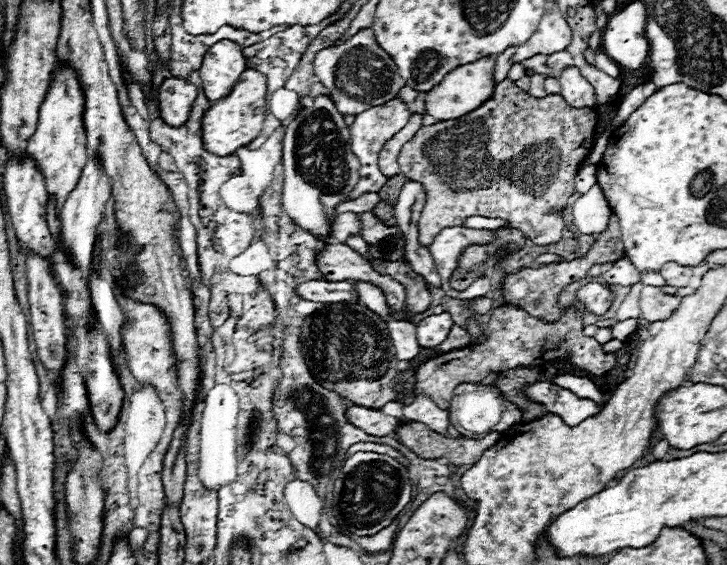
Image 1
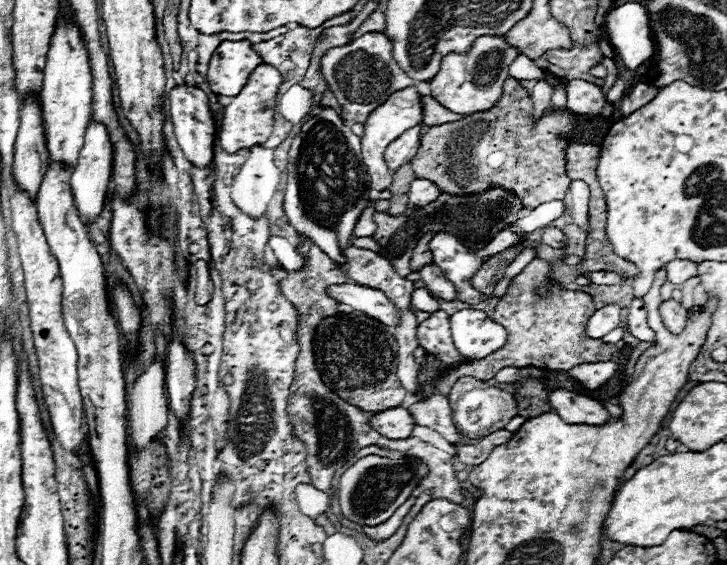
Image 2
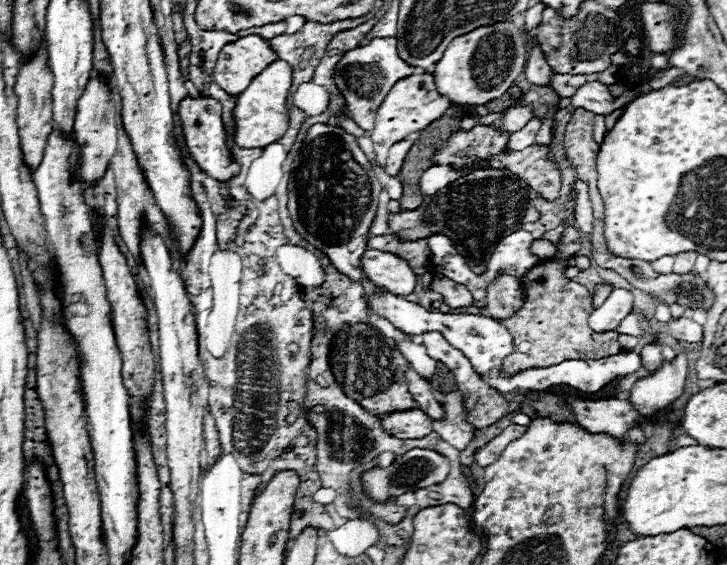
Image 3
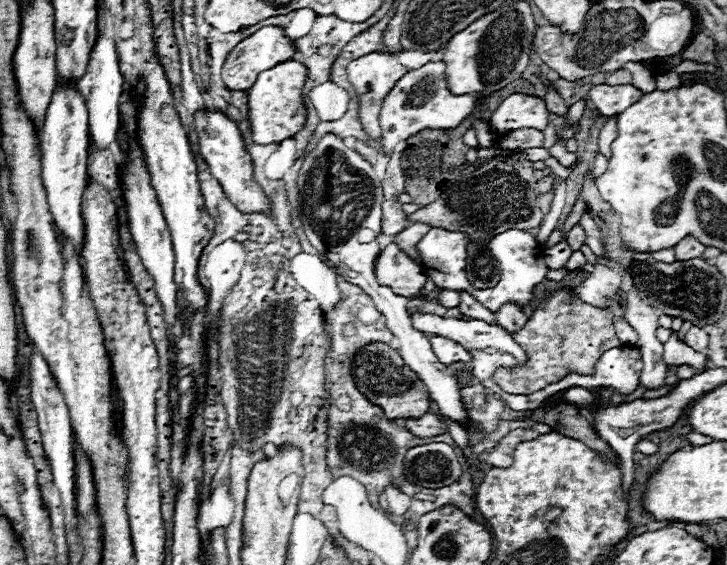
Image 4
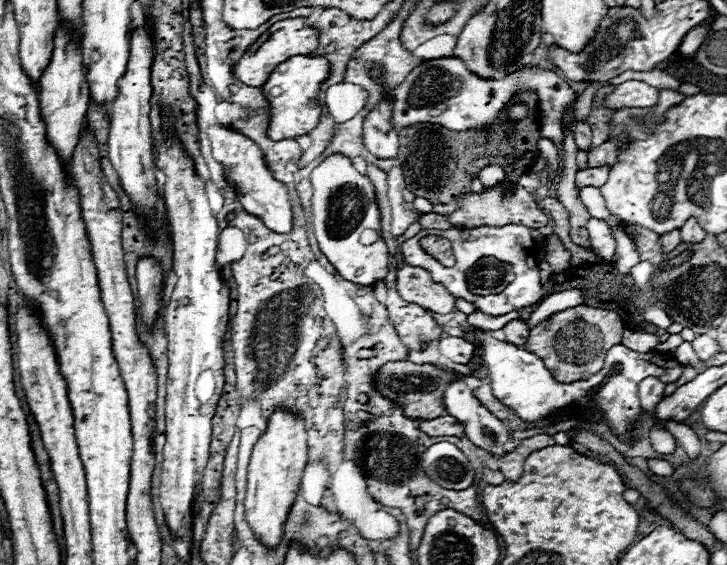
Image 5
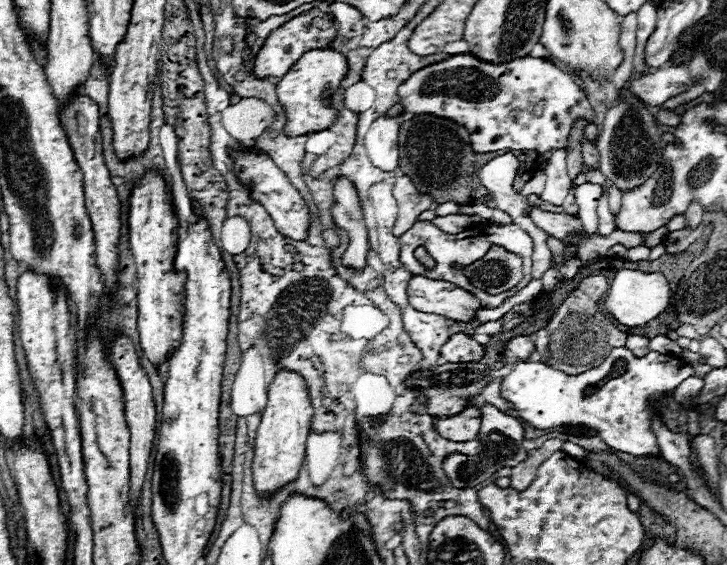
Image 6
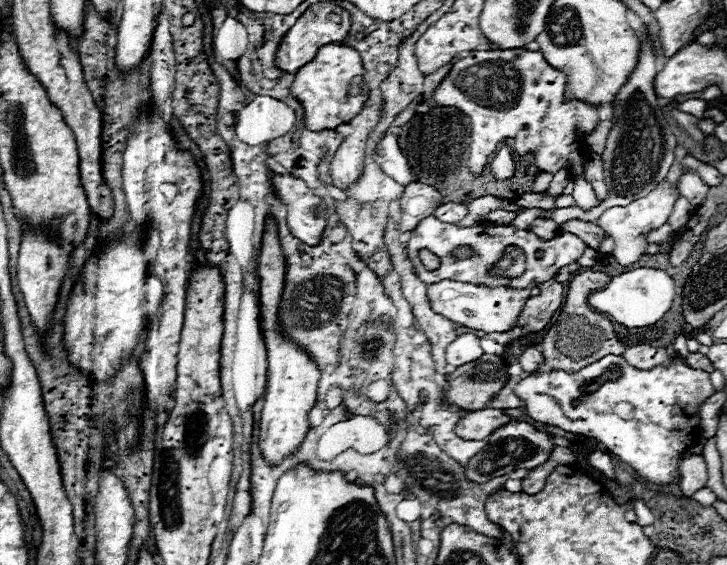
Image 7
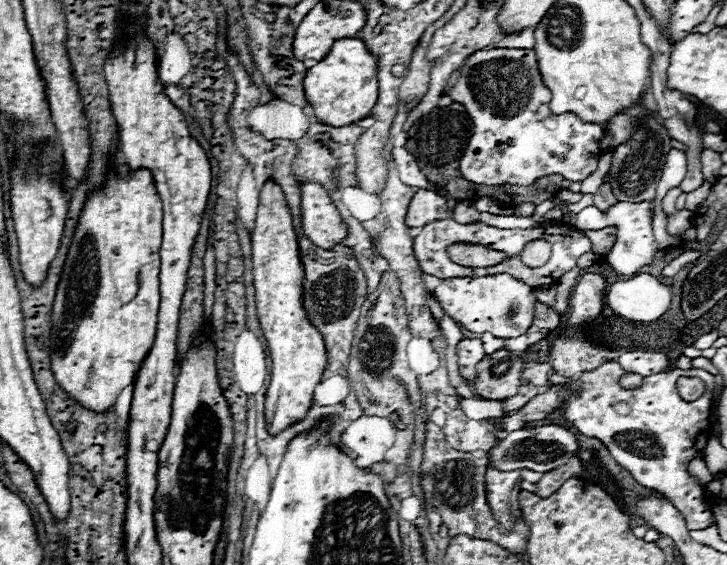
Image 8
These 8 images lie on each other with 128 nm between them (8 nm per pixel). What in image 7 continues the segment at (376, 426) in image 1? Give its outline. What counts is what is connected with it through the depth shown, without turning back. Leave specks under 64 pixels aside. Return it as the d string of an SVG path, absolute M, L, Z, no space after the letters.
M484 408L484 410L470 412L468 416L464 416L460 424L456 426L456 432L464 440L484 440L486 436L490 436L490 432L498 430L502 424L508 424L510 420L512 416L504 414L502 410Z

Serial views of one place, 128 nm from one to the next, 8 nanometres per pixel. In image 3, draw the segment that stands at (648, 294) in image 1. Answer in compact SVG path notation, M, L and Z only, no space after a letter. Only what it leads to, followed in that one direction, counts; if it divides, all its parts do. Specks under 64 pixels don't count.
M688 318L670 320L668 334L674 336L676 340L682 340L682 342L702 342L702 336L704 336L702 326L694 320L688 320Z

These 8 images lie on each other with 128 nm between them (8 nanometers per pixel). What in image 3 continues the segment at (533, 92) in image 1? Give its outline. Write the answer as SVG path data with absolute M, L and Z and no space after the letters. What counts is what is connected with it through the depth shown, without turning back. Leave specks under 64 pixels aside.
M538 118L530 120L522 130L510 134L510 138L508 138L508 146L506 146L506 148L508 148L510 152L520 152L522 148L528 148L530 144L534 144L534 138L536 138L540 126L542 126L542 122L540 122Z

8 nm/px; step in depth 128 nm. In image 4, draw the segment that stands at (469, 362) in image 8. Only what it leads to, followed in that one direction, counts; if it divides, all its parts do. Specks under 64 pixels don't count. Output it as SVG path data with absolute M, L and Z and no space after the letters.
M432 336L430 338L432 350L438 356L440 362L444 364L452 364L452 362L470 362L470 352L466 352L466 348L462 348L462 344L444 338L444 336Z

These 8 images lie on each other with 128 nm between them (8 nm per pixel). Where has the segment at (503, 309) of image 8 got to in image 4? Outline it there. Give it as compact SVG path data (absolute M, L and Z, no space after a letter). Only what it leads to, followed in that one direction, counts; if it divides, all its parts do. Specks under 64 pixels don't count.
M390 244L382 250L376 262L376 276L382 284L390 286L394 292L406 298L420 296L420 290L426 284L426 274L420 264L408 258L398 244Z

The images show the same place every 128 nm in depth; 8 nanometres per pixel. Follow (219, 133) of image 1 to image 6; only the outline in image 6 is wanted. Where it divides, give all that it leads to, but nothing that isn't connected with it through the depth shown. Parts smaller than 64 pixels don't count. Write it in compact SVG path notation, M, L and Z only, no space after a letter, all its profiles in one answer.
M316 48L306 52L290 70L278 80L276 94L278 100L286 112L286 136L300 136L310 132L320 132L324 128L330 128L336 118L338 110L330 104L330 84L340 84L350 66L348 60L342 56L342 52L336 52L332 48Z

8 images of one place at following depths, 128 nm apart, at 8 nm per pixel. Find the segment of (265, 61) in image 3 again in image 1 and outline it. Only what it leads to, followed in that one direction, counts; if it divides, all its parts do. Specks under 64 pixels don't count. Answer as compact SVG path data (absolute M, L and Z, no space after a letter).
M220 40L214 44L200 68L202 90L210 100L220 100L228 96L238 82L238 76L248 68L242 48L232 40Z

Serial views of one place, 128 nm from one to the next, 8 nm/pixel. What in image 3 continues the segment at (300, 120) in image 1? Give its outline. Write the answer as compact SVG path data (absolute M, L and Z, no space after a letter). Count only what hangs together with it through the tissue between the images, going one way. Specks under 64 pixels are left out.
M314 124L294 158L288 190L288 212L296 232L316 250L324 252L344 276L354 282L364 282L366 276L360 258L366 252L368 236L360 234L352 238L352 234L358 226L372 226L378 210L380 182L356 138L342 128Z

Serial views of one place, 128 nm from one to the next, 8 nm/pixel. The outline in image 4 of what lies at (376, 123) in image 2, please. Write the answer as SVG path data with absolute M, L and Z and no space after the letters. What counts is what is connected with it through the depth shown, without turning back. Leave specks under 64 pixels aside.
M428 62L416 70L406 72L402 80L392 88L388 98L382 104L380 112L380 126L382 126L382 148L390 150L394 144L410 138L412 134L420 132L422 128L456 128L460 126L474 110L478 110L480 102L486 94L462 94L454 96L446 88L446 64L442 62Z

